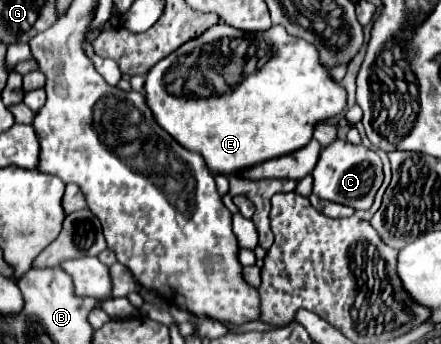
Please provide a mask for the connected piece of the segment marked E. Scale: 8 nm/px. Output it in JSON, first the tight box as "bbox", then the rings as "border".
{"bbox":[145,22,347,176],"border":[[[219,22],[149,70],[145,76],[145,100],[155,122],[183,148],[201,154],[211,174],[231,176],[303,148],[311,140],[317,122],[323,122],[345,108],[347,94],[319,64],[317,48],[291,36],[283,26],[271,26],[269,32],[241,32]]]}

